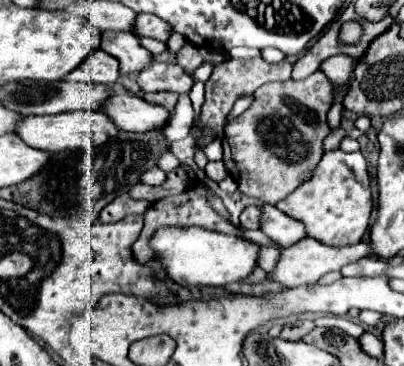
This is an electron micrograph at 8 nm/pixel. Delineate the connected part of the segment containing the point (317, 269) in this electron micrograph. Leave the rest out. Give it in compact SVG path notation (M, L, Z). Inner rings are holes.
M302 238L298 240L296 244L284 248L280 252L280 258L278 258L278 264L276 268L268 274L268 280L270 282L276 282L284 288L294 288L294 286L302 286L302 284L316 284L326 272L332 272L332 270L340 270L342 266L350 264L350 262L356 262L364 256L370 256L370 248L368 248L368 242L360 242L360 244L354 244L354 246L344 246L344 248L326 248L324 244L320 244L318 240L312 240L312 238Z

